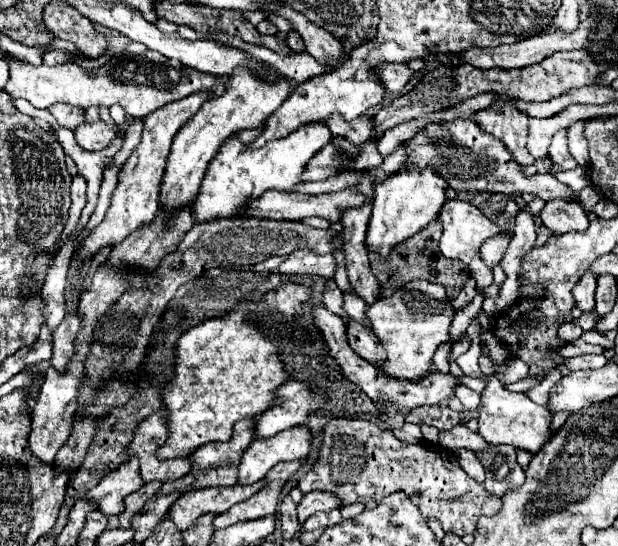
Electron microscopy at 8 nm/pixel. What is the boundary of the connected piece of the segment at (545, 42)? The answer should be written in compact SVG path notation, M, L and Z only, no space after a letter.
M590 16L586 18L584 22L580 22L578 30L574 34L560 34L556 30L550 30L550 34L544 34L544 36L534 36L534 38L528 38L528 40L520 40L516 44L504 44L504 46L496 46L496 48L470 48L468 52L462 52L460 54L460 60L474 66L474 68L504 68L504 70L510 70L510 68L526 68L526 66L532 66L532 64L538 64L542 62L544 58L552 56L554 52L558 50L576 50L576 48L584 48L586 40L588 40L588 32L596 26L596 18Z

